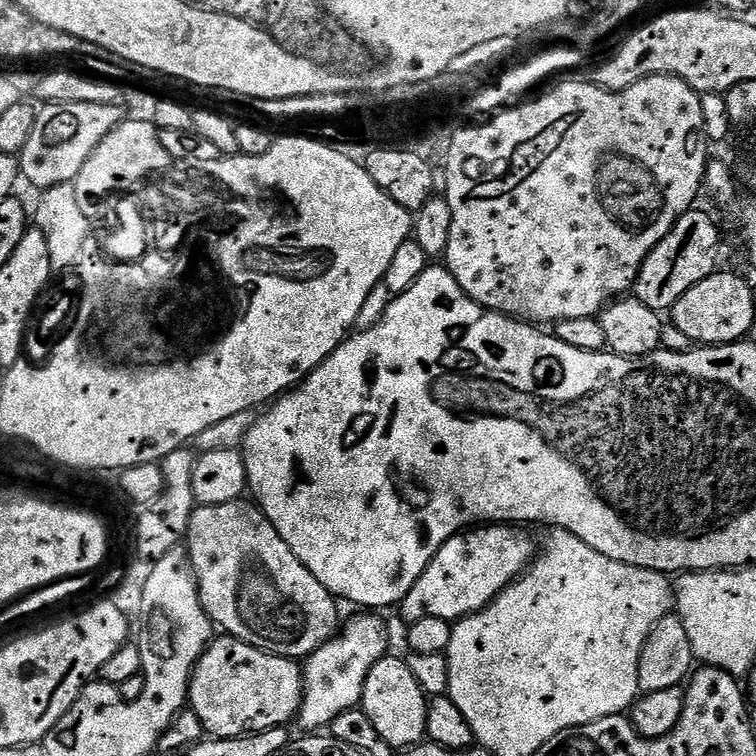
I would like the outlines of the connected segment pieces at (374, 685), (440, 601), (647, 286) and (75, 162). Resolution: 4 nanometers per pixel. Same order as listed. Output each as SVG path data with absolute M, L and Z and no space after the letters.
M389 654L374 662L374 670L370 670L366 678L362 707L366 718L374 722L374 730L378 730L378 734L390 742L393 750L414 748L427 737L428 702L429 697L424 695L422 686L418 686L418 678L410 674L407 659L399 660L395 654Z
M507 523L476 526L451 536L422 570L418 582L410 586L410 594L398 605L405 625L422 622L422 618L442 618L449 622L473 616L492 603L528 570L538 552L535 544L520 526Z
M689 210L654 246L654 250L644 259L640 273L636 276L634 285L635 299L642 302L642 306L650 306L650 310L661 314L667 313L690 290L690 286L698 286L702 278L717 271L720 260L720 232L716 224L704 212Z
M66 102L65 104L45 103L37 111L34 134L19 154L23 179L29 180L36 188L47 190L59 184L70 184L86 166L86 158L94 154L98 142L106 138L120 124L120 104L95 104L94 102Z

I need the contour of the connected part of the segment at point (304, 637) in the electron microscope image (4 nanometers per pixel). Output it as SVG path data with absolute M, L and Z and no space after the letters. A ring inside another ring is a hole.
M241 498L221 504L202 504L194 509L190 518L186 547L200 588L200 601L213 625L227 635L237 636L242 642L299 661L331 640L342 627L337 597L306 570L306 566L286 546L282 534L268 521L266 514L255 503Z

